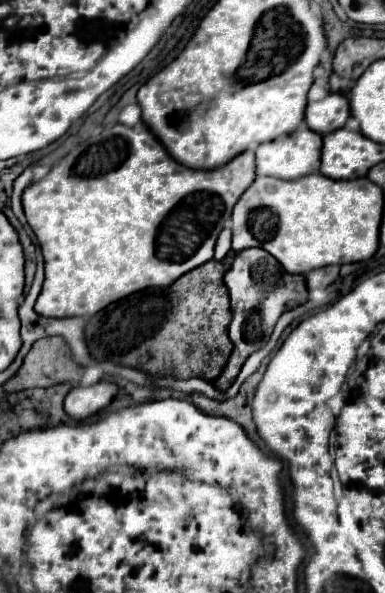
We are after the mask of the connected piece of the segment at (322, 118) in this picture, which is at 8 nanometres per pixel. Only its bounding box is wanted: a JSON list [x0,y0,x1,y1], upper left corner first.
[306,92,350,134]

